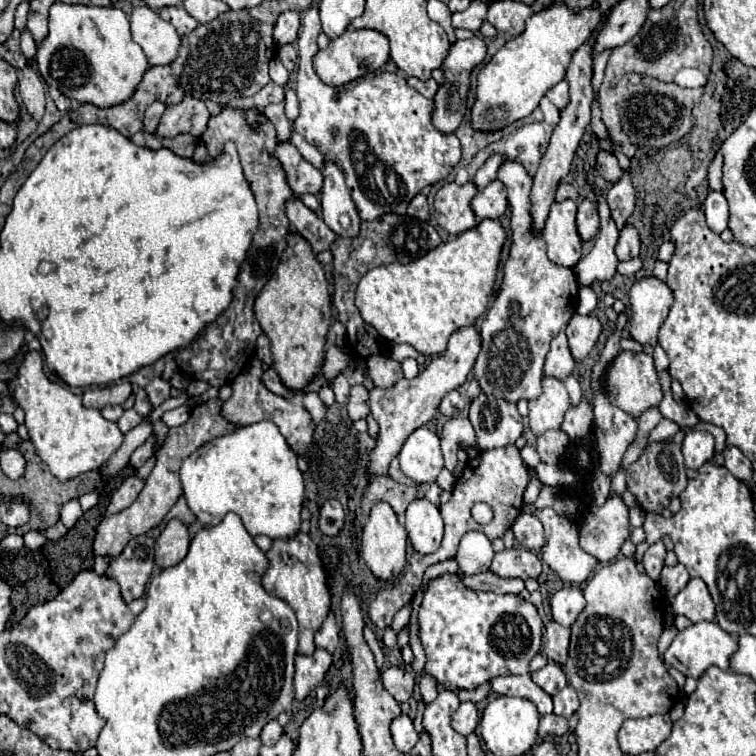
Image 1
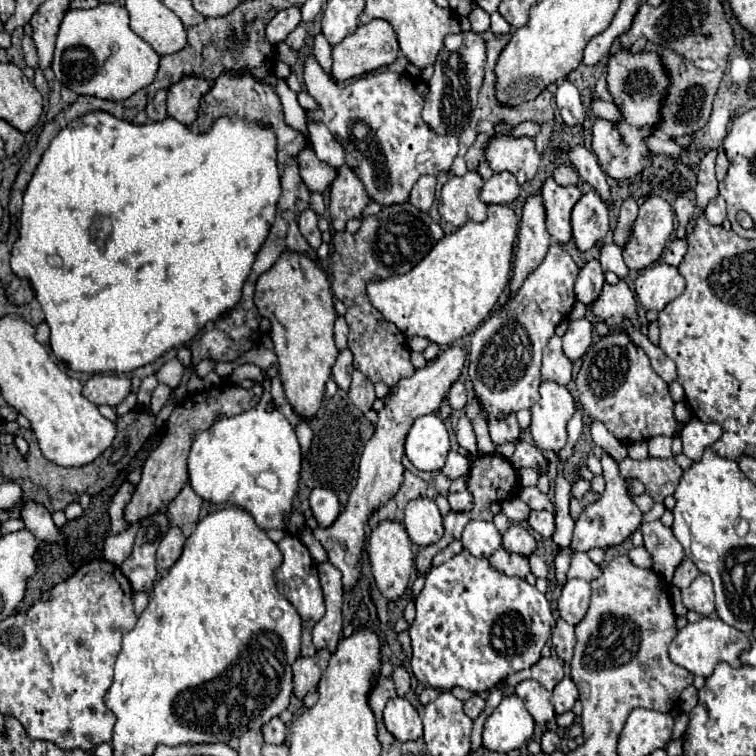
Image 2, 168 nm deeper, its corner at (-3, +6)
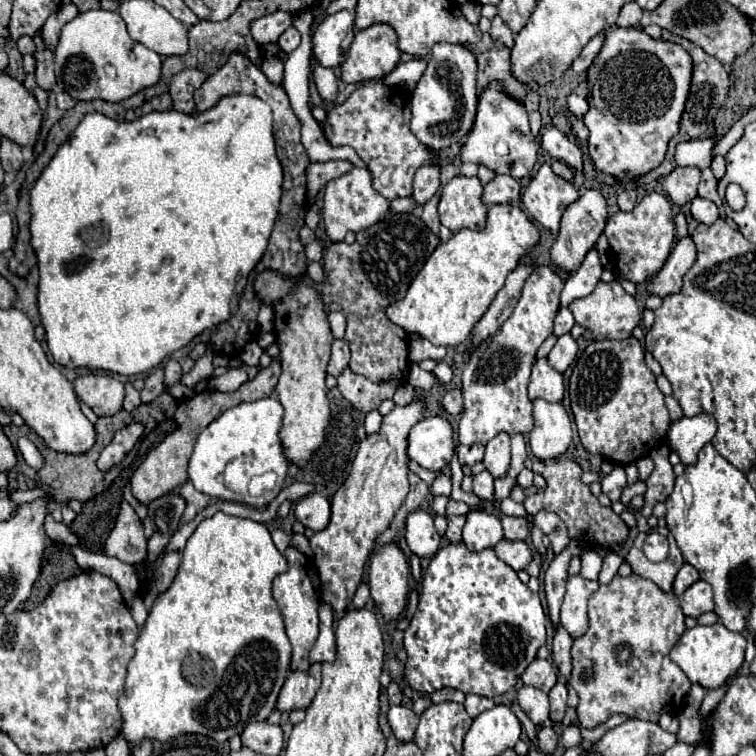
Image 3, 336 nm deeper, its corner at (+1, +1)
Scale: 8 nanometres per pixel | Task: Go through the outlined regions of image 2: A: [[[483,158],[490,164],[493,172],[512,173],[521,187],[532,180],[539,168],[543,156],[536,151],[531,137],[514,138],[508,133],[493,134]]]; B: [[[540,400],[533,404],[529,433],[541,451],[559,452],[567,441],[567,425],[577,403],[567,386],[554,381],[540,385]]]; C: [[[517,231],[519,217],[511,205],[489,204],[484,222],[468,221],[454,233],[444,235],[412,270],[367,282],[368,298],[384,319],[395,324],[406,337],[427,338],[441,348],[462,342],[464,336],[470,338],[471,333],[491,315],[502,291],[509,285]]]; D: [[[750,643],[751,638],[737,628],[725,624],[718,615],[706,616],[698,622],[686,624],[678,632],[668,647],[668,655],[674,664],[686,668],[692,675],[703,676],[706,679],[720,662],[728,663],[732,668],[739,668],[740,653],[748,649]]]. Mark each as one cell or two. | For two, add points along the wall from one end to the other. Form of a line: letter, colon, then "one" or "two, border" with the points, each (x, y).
A: one
B: one
C: one
D: one

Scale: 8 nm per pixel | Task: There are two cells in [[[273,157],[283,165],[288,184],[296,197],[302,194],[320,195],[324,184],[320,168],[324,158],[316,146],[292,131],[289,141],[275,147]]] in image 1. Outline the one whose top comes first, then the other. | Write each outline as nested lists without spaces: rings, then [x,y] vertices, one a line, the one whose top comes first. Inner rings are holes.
[[[292,131],[288,142],[293,144],[293,146],[299,150],[301,156],[303,156],[305,160],[311,162],[315,168],[320,169],[323,167],[323,155],[321,155],[321,152],[319,152],[319,150],[317,150],[316,146],[313,146],[313,144],[306,142],[305,138],[301,137],[301,134]]]
[[[281,142],[275,147],[273,157],[283,165],[288,184],[296,197],[302,194],[320,195],[324,178],[320,169],[305,160],[290,142]]]

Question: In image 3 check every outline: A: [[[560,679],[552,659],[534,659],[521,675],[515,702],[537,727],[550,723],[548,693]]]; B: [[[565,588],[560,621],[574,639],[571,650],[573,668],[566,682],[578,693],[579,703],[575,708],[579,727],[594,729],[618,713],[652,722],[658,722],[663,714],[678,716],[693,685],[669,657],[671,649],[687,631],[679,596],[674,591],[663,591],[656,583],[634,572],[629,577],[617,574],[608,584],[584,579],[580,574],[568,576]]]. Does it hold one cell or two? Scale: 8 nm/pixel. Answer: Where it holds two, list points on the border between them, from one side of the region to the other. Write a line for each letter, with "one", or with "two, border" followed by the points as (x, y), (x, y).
A: two, border (520, 684), (535, 686), (547, 694)
B: two, border (599, 584), (586, 604), (588, 627), (581, 635), (574, 639)

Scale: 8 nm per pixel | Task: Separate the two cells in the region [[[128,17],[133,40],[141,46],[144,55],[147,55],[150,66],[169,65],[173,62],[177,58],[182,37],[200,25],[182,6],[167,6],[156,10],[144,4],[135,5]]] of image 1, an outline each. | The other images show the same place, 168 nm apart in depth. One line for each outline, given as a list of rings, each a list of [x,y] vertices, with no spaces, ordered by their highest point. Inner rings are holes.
[[[140,4],[128,15],[133,40],[141,46],[150,66],[169,65],[177,58],[182,37],[156,9]]]
[[[167,6],[157,11],[163,20],[170,22],[174,26],[177,34],[181,37],[185,37],[186,34],[193,32],[200,25],[182,6]]]

